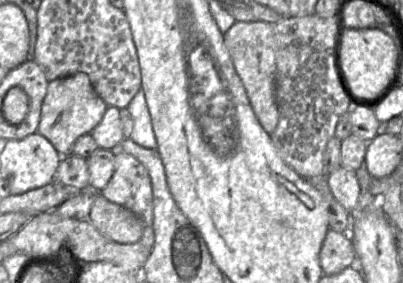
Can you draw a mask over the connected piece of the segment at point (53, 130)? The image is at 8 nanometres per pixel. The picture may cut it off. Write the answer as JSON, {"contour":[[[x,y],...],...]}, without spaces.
{"contour":[[[78,72],[50,81],[41,107],[38,132],[62,155],[71,155],[74,142],[102,120],[108,105],[96,93],[87,74]]]}

